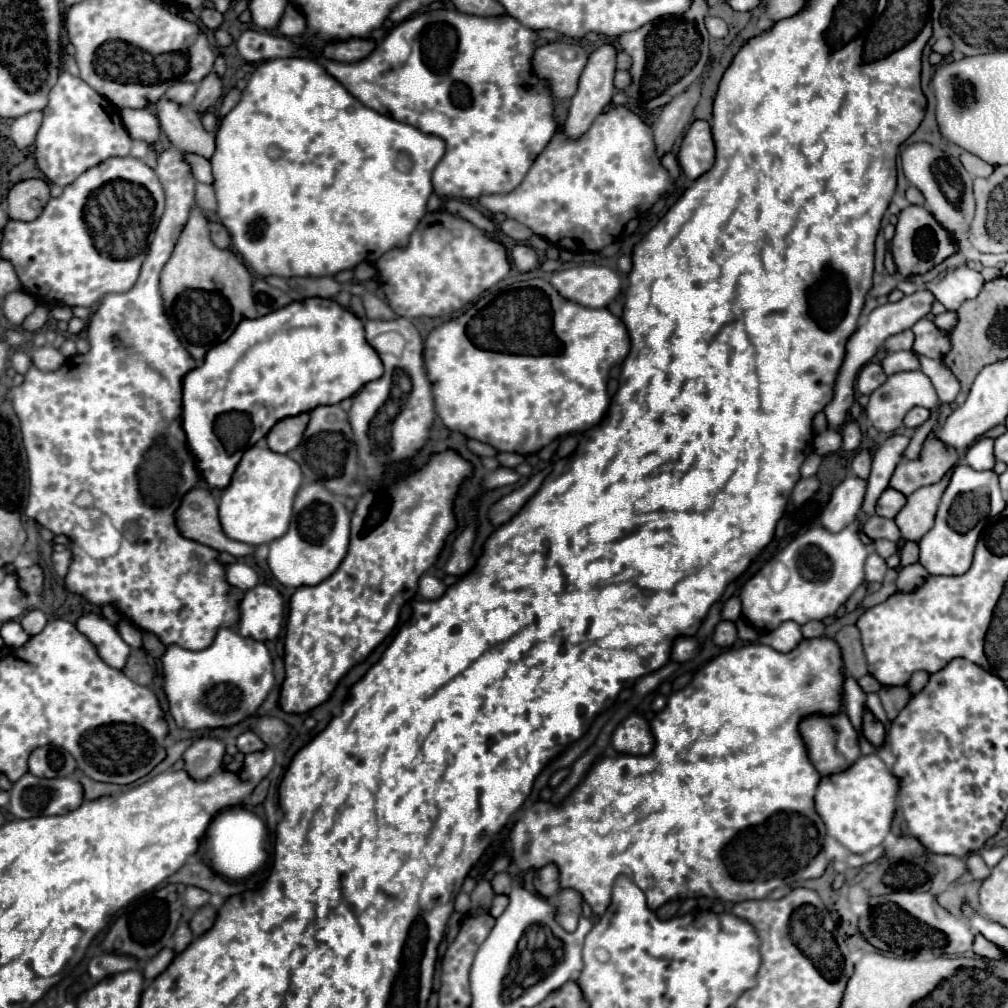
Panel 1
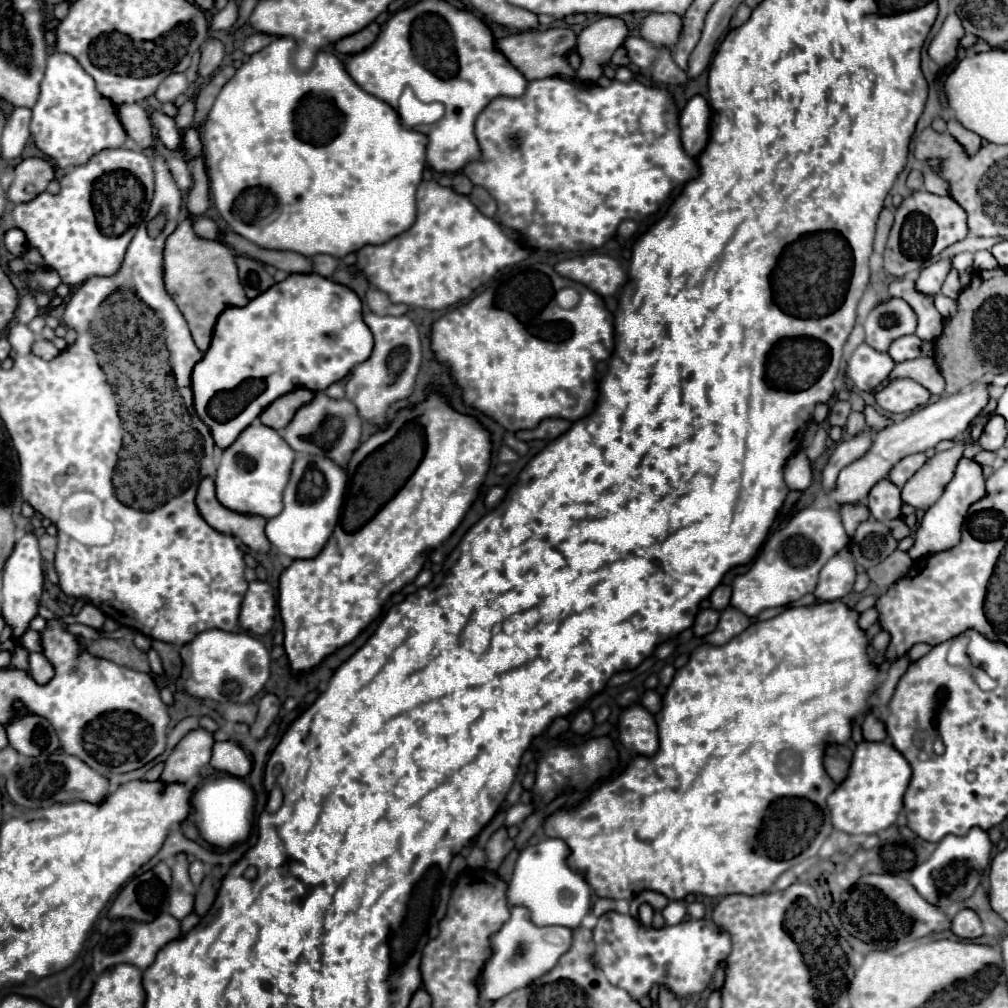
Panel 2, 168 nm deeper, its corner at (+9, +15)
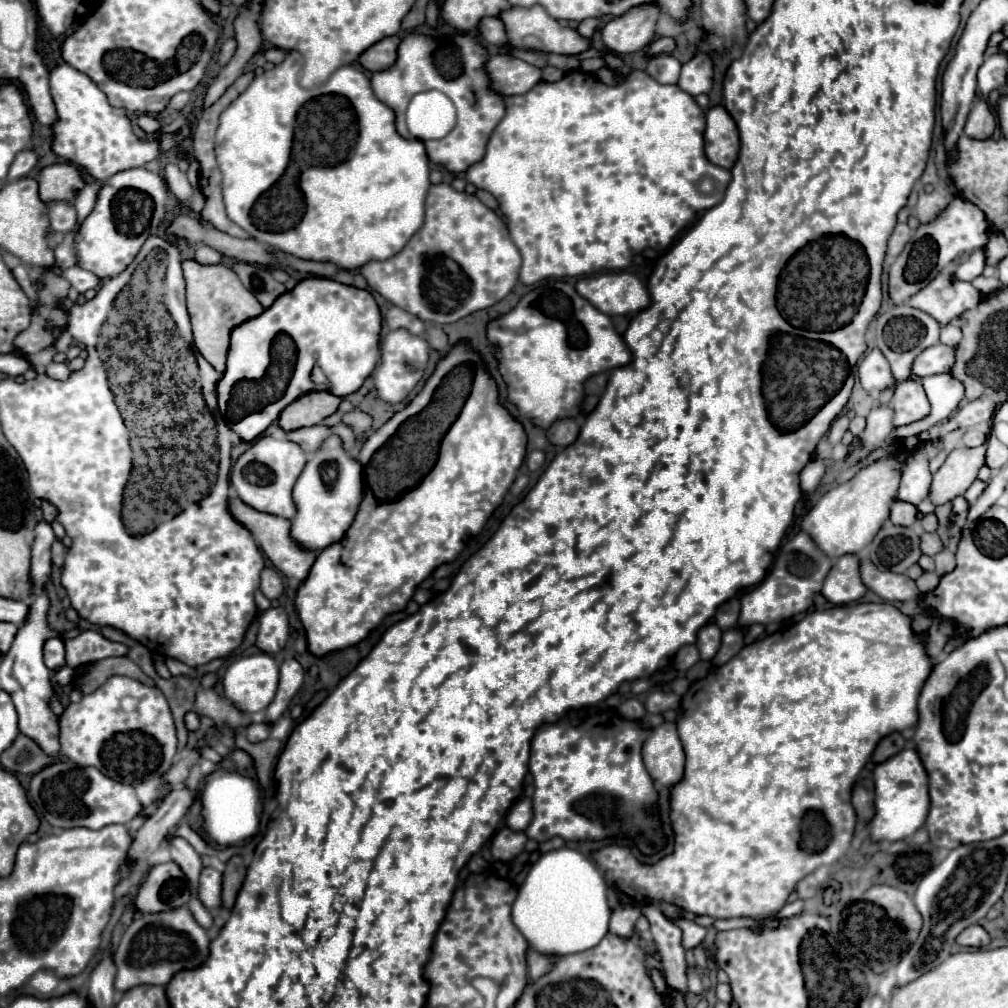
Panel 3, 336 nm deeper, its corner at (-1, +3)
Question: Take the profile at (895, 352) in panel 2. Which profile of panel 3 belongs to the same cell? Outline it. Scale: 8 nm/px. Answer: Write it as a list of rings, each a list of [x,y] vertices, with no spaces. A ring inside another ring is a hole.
[[[938,343],[928,349],[924,349],[912,363],[912,373],[918,377],[926,375],[936,375],[936,373],[948,373],[954,365],[954,349]]]

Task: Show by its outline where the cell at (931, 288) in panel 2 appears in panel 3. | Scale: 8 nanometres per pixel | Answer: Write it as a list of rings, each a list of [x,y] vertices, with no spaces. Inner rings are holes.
[[[976,249],[968,257],[968,261],[964,261],[956,267],[952,279],[954,281],[972,281],[974,277],[978,277],[982,273],[982,269],[984,269],[984,253],[982,253],[982,249]]]

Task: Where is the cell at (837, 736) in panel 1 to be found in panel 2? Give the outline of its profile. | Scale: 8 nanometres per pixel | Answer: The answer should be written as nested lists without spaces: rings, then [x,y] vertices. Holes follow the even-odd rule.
[[[846,745],[840,747],[830,747],[824,757],[824,767],[826,773],[840,785],[848,777],[848,767],[852,761],[852,751]]]

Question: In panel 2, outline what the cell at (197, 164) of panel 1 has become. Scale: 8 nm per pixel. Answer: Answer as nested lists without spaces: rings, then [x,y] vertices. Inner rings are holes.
[[[150,111],[148,117],[150,117],[152,125],[156,127],[158,137],[162,139],[162,143],[164,143],[168,149],[172,149],[172,151],[174,151],[174,149],[180,149],[182,137],[180,137],[180,131],[178,131],[174,119],[168,117],[168,115],[164,115],[162,111]]]

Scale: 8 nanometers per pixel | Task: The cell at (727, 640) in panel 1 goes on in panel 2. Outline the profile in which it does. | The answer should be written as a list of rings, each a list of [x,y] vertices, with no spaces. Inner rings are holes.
[[[704,609],[696,615],[696,621],[692,625],[692,631],[696,637],[704,637],[708,633],[712,633],[718,625],[718,619],[720,619],[720,613],[716,609]]]

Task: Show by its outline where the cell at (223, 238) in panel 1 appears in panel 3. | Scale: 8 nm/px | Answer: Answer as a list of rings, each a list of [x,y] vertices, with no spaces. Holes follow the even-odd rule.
[[[198,245],[196,247],[196,257],[194,257],[198,263],[204,263],[204,265],[212,265],[212,263],[220,263],[222,261],[222,253],[208,247],[208,245]]]

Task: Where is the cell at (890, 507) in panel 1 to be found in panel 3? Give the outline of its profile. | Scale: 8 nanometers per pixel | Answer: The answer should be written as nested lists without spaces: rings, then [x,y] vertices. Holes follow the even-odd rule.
[[[896,499],[892,503],[892,507],[890,507],[890,521],[894,525],[908,527],[908,525],[912,525],[916,521],[916,515],[918,515],[916,507],[912,503],[906,503],[906,501],[900,501],[900,499]]]

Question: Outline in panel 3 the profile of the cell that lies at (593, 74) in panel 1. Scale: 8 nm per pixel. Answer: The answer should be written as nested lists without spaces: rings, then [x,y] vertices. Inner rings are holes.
[[[640,7],[630,9],[622,17],[612,19],[602,29],[604,47],[618,57],[644,49],[654,37],[656,17],[658,17],[656,7]]]

